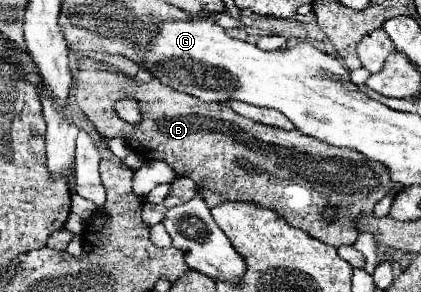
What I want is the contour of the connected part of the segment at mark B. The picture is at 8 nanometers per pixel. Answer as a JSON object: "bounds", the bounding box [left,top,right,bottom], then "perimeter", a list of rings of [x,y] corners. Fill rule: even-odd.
{"bounds":[73,57,403,247],"perimeter":[[[89,57],[79,59],[73,97],[103,137],[121,137],[141,159],[163,161],[177,177],[193,179],[197,195],[205,199],[209,209],[223,201],[259,203],[275,209],[289,225],[333,247],[353,245],[357,239],[357,219],[371,215],[375,203],[391,189],[395,193],[403,189],[387,181],[383,165],[367,161],[367,157],[353,149],[327,145],[297,129],[283,131],[245,119],[223,103],[203,103],[197,97],[163,85],[159,79],[139,83],[135,77]],[[121,99],[135,99],[139,103],[139,123],[127,123],[117,115],[115,101]],[[325,209],[337,209],[335,217],[325,219]]]}

